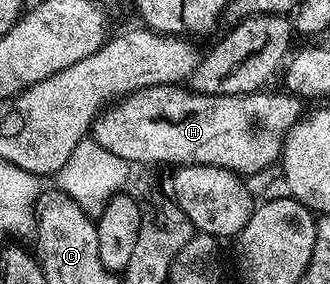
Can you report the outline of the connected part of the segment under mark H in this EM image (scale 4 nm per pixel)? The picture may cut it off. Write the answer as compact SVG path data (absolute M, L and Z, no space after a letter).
M180 84L152 85L102 112L93 122L91 137L130 163L214 165L238 175L252 175L268 170L280 158L285 136L303 116L302 98L288 91L269 92L203 97Z

